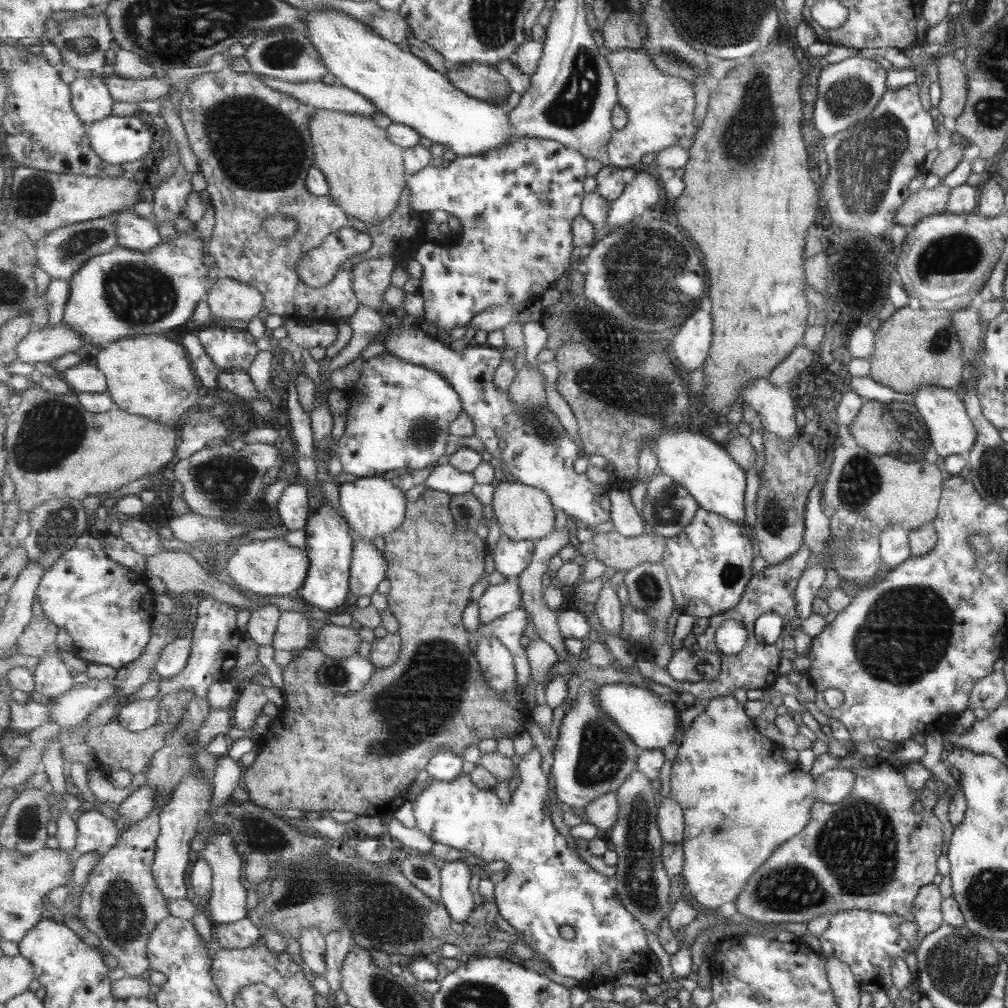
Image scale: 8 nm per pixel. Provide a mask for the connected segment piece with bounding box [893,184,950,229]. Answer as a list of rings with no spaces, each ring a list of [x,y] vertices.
[[[943,184],[913,191],[894,214],[893,224],[909,229],[921,218],[943,212],[949,191]]]

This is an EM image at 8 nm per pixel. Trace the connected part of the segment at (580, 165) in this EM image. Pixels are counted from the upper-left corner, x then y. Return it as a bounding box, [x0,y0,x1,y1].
[407,136,587,330]

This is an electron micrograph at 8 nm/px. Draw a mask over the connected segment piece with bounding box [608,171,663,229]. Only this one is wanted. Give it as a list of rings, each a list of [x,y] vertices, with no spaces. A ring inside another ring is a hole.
[[[640,171],[626,186],[624,193],[610,203],[608,225],[616,229],[619,226],[636,222],[651,210],[661,196],[662,184],[648,171]],[[635,218],[635,220],[633,220]]]

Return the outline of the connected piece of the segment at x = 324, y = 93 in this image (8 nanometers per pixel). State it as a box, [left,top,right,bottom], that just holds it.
[260,75,377,117]

